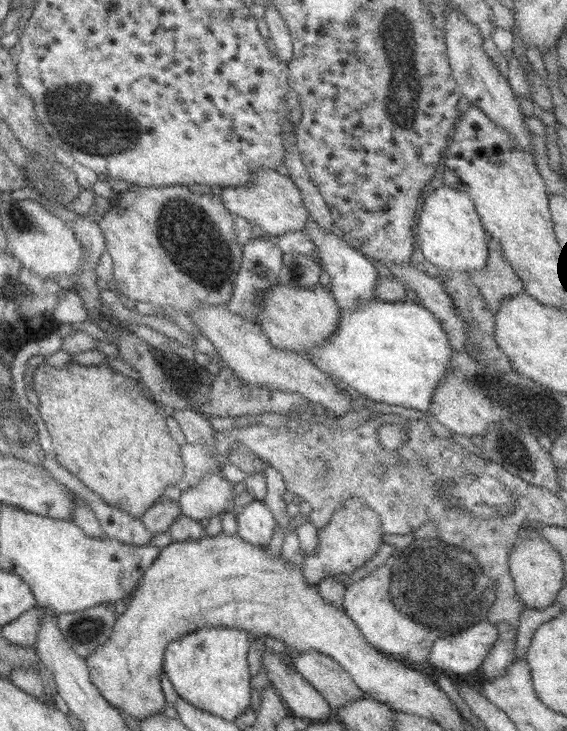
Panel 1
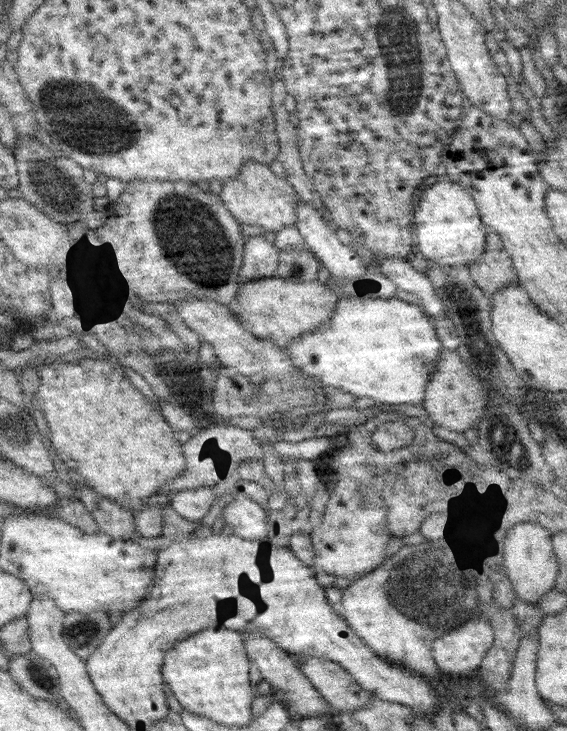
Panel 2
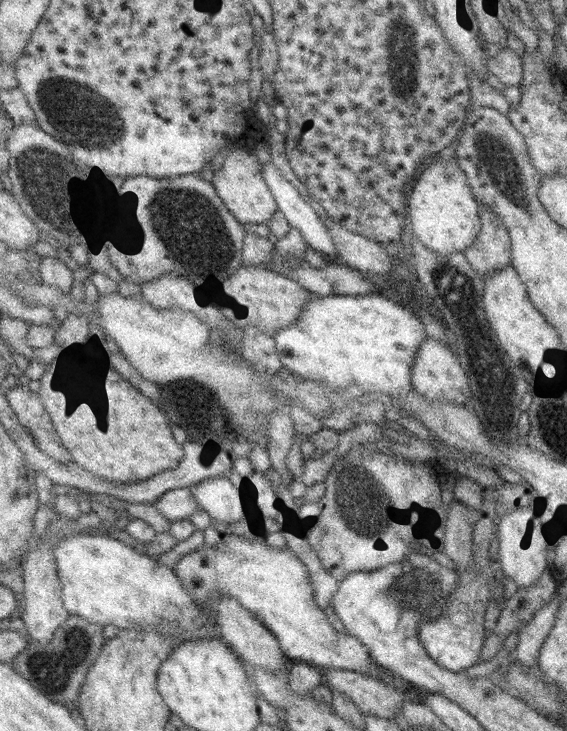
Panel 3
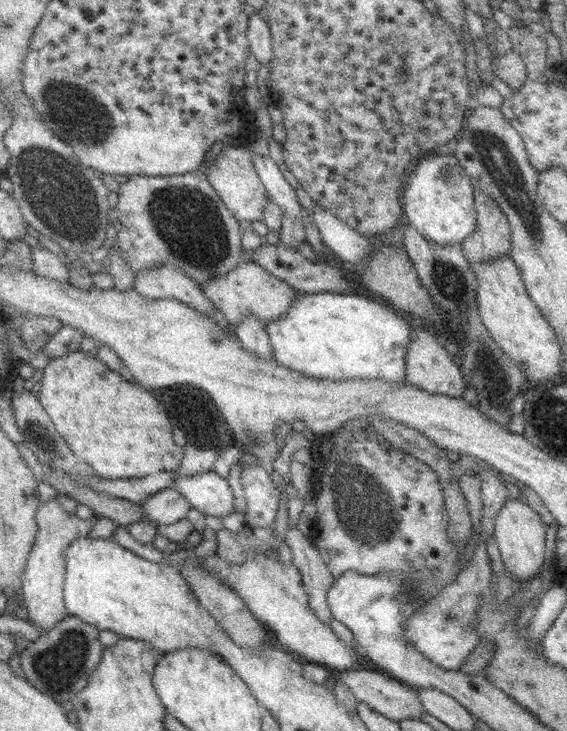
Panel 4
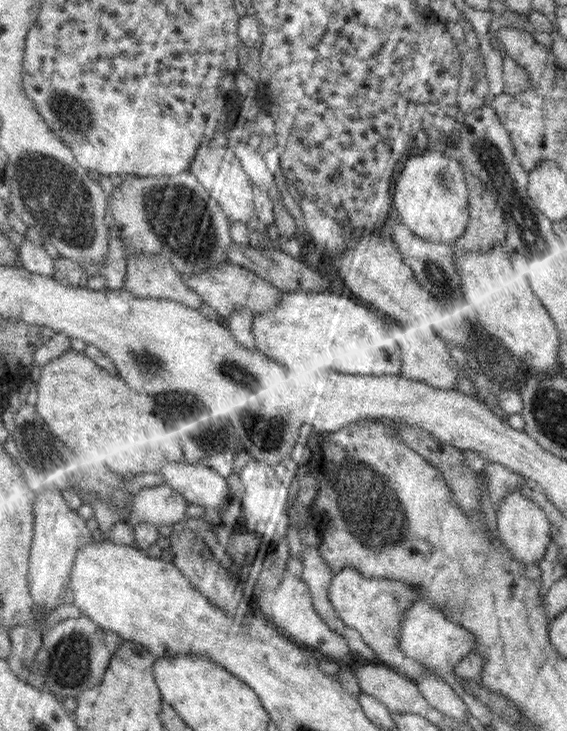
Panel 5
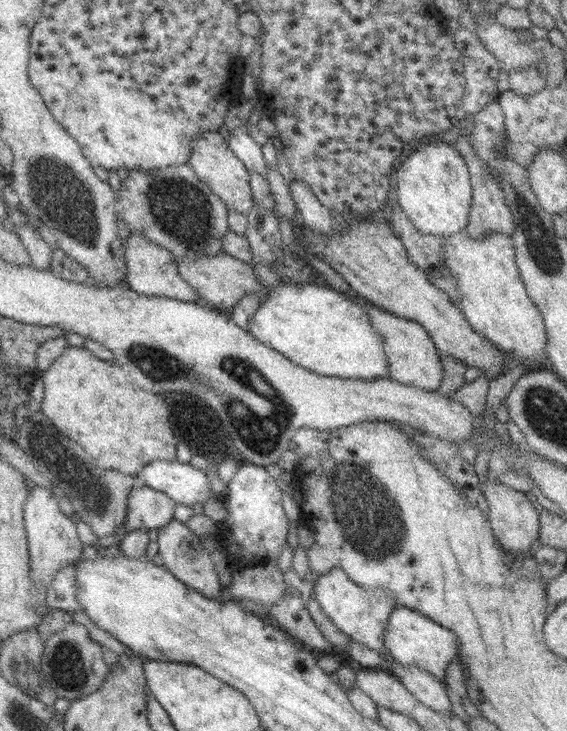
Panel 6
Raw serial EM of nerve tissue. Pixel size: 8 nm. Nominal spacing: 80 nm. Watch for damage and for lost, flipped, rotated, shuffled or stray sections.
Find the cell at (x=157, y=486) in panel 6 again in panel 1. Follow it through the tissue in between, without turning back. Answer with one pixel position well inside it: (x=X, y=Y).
(x=256, y=524)

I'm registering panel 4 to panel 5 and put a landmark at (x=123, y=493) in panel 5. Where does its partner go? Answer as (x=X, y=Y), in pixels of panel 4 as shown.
(x=118, y=495)

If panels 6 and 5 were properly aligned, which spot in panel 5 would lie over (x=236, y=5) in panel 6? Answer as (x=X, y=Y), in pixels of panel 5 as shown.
(x=231, y=7)

